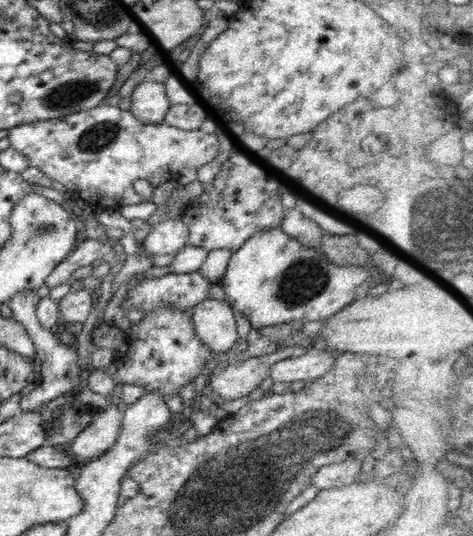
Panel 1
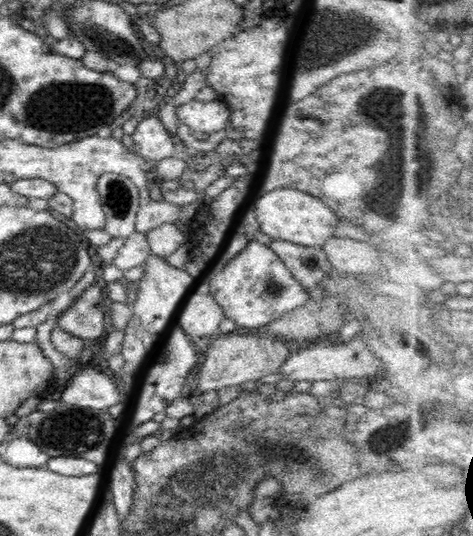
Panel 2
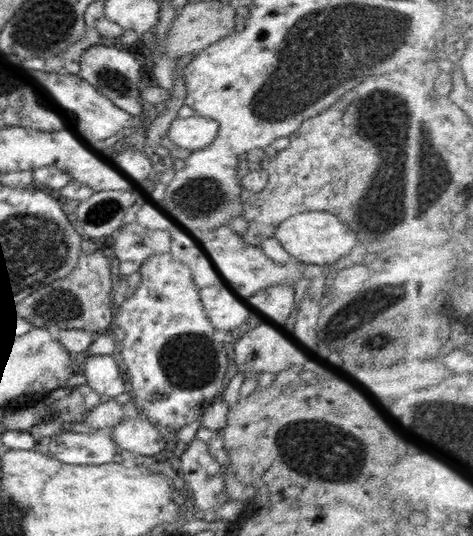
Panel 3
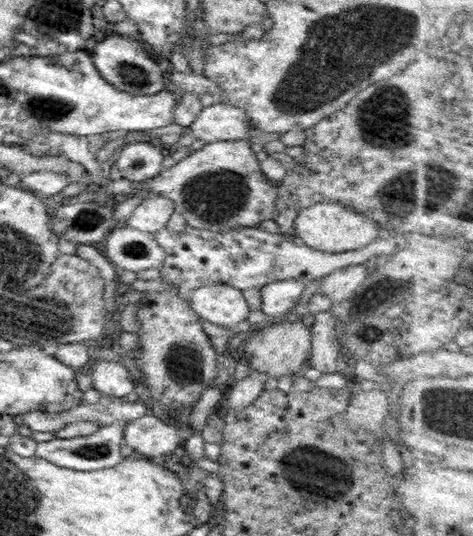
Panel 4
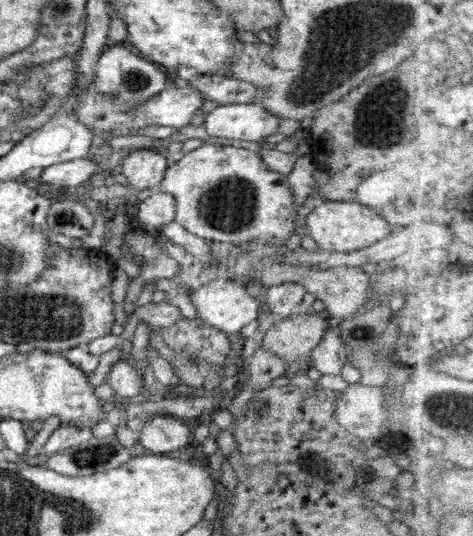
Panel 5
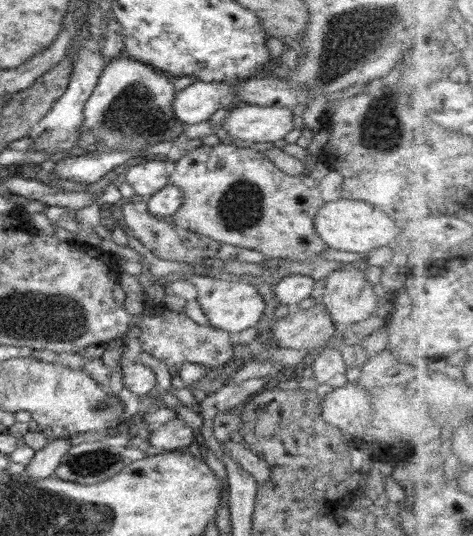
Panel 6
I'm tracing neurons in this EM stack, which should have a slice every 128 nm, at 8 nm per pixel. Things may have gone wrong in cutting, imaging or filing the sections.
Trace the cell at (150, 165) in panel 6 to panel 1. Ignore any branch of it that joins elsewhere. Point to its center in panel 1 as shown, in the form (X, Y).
(149, 104)

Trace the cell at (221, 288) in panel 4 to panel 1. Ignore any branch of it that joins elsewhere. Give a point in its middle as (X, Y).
(214, 323)

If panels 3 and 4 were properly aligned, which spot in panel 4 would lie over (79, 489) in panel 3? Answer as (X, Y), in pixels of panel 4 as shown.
(80, 490)

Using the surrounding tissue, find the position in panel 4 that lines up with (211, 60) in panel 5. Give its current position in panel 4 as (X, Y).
(219, 64)

